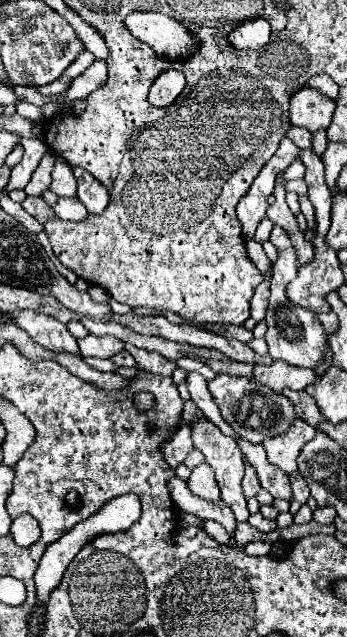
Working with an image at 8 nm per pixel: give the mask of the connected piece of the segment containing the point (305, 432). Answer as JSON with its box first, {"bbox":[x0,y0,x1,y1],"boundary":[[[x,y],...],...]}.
{"bbox":[263,419,317,475],"boundary":[[[297,419],[287,433],[263,441],[267,459],[271,461],[271,465],[279,467],[287,475],[297,473],[297,457],[299,457],[303,445],[307,441],[311,441],[311,437],[315,437],[315,433],[317,433],[317,429],[313,425],[309,425],[303,419]]]}

